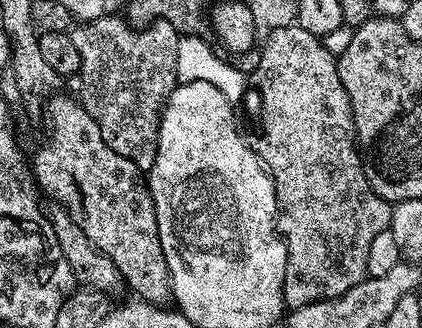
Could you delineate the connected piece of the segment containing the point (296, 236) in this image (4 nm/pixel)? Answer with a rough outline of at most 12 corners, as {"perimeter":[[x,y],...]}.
{"perimeter":[[275,27],[248,75],[287,308],[367,278],[390,226],[335,52]]}

